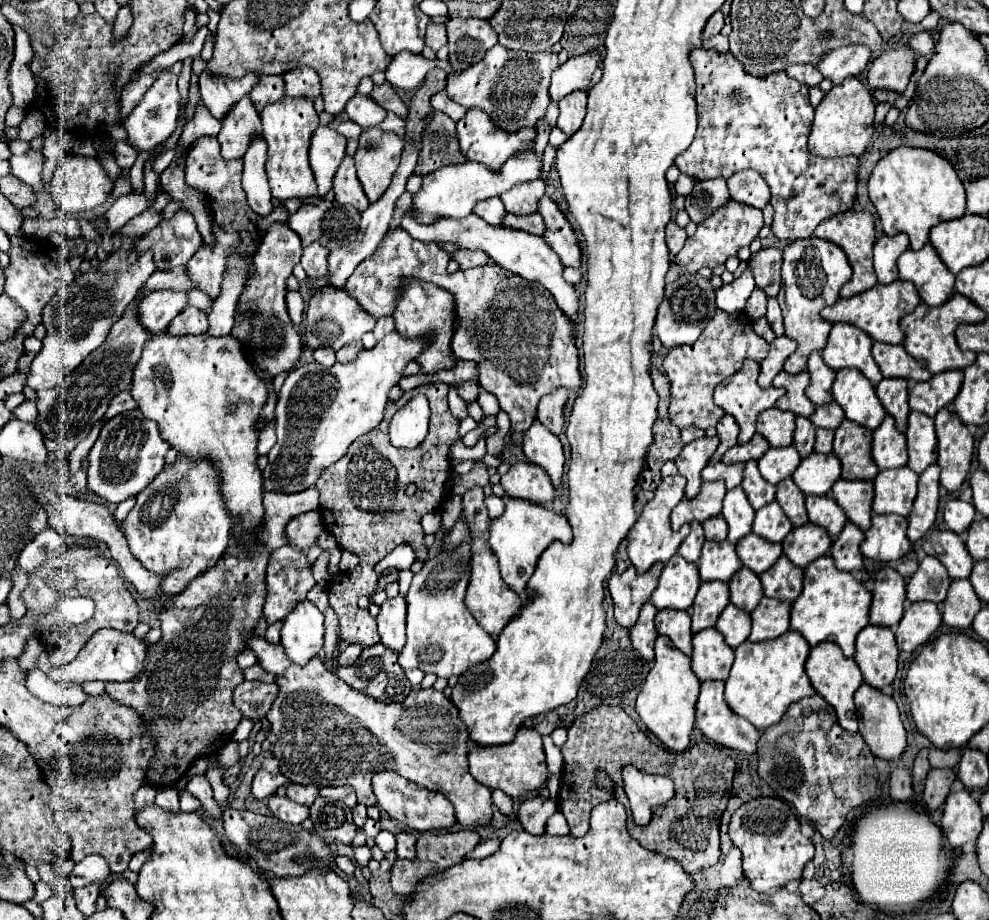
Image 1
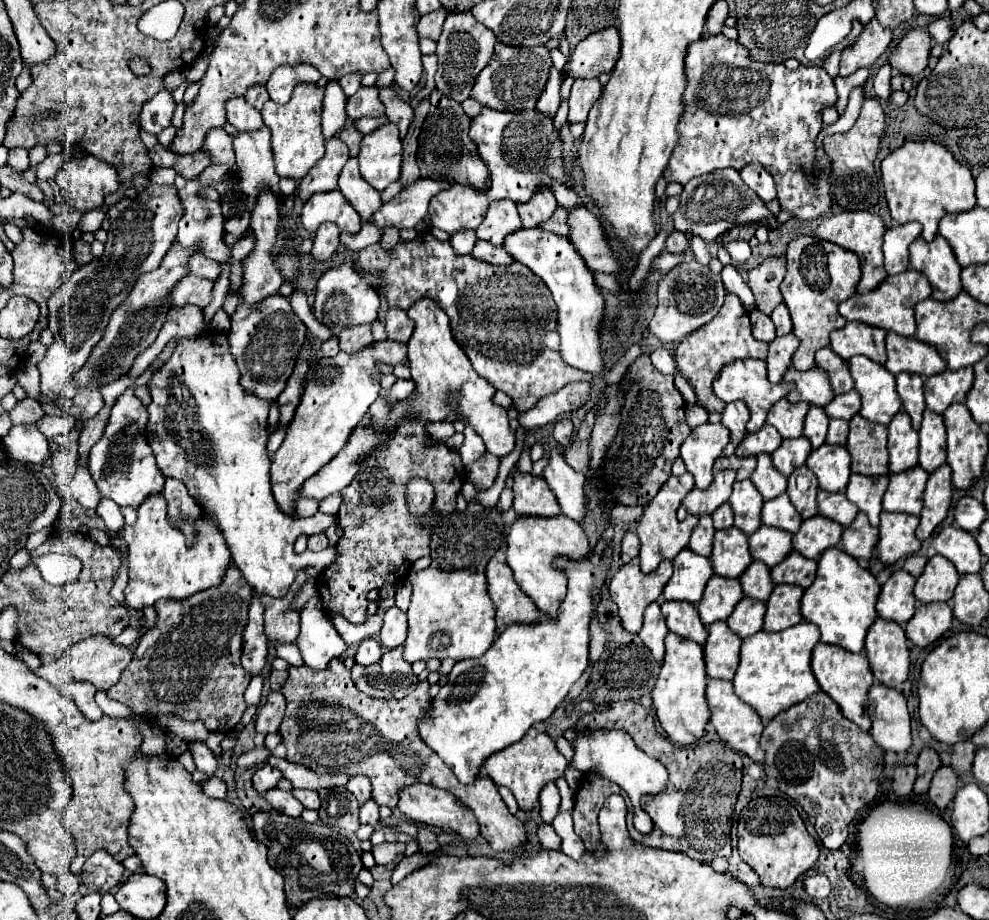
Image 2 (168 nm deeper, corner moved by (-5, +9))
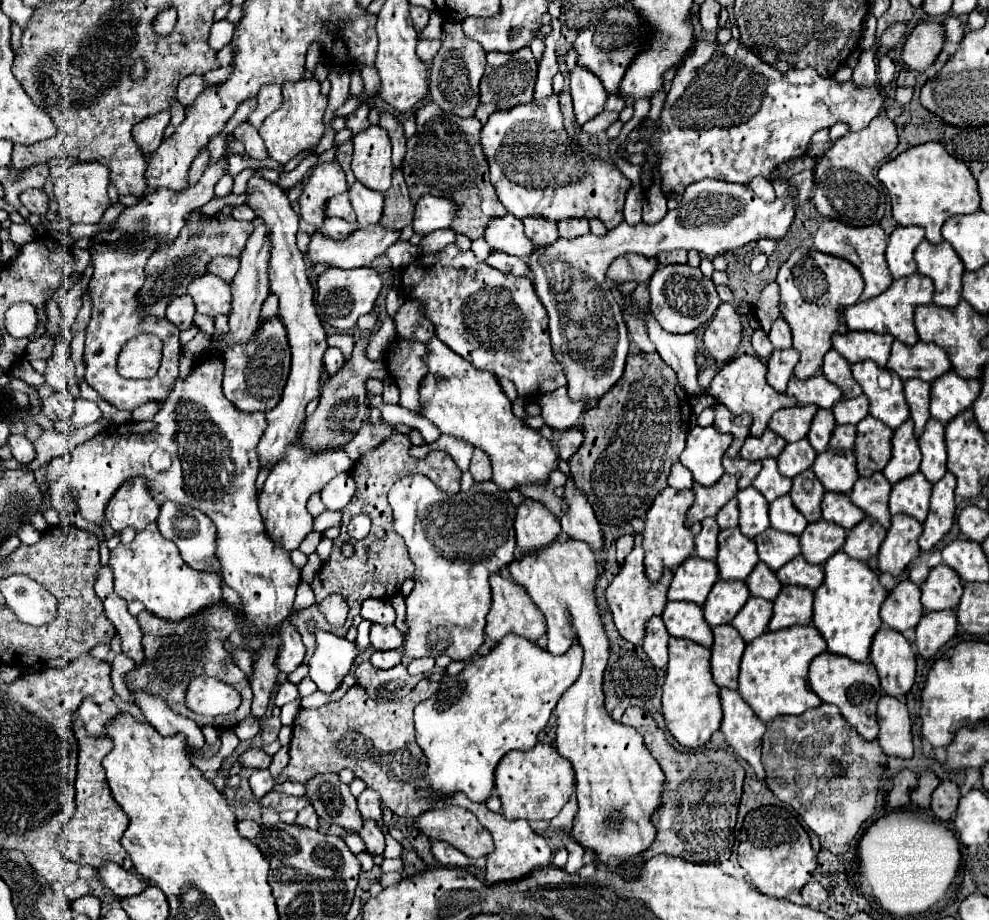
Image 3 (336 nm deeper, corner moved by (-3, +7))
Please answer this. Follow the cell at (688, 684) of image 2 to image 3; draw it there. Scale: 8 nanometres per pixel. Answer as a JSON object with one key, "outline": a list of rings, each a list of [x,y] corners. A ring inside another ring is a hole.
{"outline":[[[670,638],[668,648],[670,660],[666,668],[666,680],[662,684],[664,722],[678,744],[686,748],[698,748],[710,740],[722,722],[722,708],[718,698],[720,688],[714,684],[710,674],[710,648],[686,638]]]}

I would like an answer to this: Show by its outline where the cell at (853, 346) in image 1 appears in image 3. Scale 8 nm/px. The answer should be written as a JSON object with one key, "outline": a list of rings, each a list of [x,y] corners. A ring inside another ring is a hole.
{"outline":[[[846,332],[832,336],[834,350],[840,352],[850,364],[872,360],[880,368],[884,368],[888,362],[892,342],[894,336],[876,334],[876,332]]]}

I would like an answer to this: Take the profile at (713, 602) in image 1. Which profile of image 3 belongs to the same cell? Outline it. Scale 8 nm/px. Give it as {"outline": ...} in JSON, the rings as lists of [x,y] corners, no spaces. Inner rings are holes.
{"outline":[[[718,580],[710,590],[706,604],[702,606],[704,620],[712,628],[718,624],[728,624],[738,614],[738,610],[746,604],[748,598],[750,598],[750,592],[746,582]]]}

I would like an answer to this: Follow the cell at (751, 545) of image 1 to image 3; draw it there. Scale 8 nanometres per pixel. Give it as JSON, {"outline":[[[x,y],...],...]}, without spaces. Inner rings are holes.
{"outline":[[[768,528],[762,534],[758,534],[754,538],[754,542],[756,542],[756,548],[758,548],[760,560],[764,564],[768,564],[774,572],[778,568],[782,568],[786,562],[790,562],[794,556],[800,554],[798,536],[778,532],[774,528]]]}

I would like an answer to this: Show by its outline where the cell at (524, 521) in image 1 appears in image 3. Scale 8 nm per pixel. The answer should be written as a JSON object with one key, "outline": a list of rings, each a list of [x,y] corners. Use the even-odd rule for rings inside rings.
{"outline":[[[558,536],[552,544],[546,548],[538,548],[530,554],[524,554],[522,558],[510,562],[510,574],[514,582],[518,582],[528,596],[534,600],[534,604],[540,608],[540,612],[546,618],[548,624],[548,650],[552,654],[564,654],[572,640],[578,638],[578,642],[584,648],[584,664],[582,664],[582,674],[578,680],[564,692],[560,698],[556,710],[558,710],[558,730],[556,730],[556,748],[558,752],[572,762],[572,768],[576,772],[576,798],[578,798],[578,820],[574,824],[574,838],[588,850],[594,850],[600,858],[600,862],[606,864],[620,864],[622,860],[646,850],[654,836],[656,828],[650,822],[652,812],[660,804],[660,792],[662,792],[662,782],[664,774],[660,770],[660,764],[652,758],[652,754],[646,750],[642,736],[624,724],[614,722],[608,712],[604,710],[604,694],[602,694],[602,674],[608,664],[608,640],[604,634],[604,626],[594,602],[594,580],[598,576],[596,572],[596,558],[594,552],[586,542],[570,540]],[[566,612],[570,612],[572,620],[568,622]],[[610,810],[620,810],[620,818],[624,820],[618,828],[608,826],[604,820],[608,818]]]}

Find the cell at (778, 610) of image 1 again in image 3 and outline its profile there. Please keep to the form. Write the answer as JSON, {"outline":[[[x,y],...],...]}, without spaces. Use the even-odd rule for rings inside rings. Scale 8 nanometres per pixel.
{"outline":[[[782,586],[774,600],[774,614],[770,618],[768,630],[782,630],[796,624],[812,622],[812,590],[802,586]]]}

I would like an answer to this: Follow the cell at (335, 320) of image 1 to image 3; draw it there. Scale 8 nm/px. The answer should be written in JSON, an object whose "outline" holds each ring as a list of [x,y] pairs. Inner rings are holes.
{"outline":[[[328,268],[318,276],[318,298],[316,298],[316,310],[320,320],[334,328],[334,330],[350,330],[356,326],[356,320],[362,314],[368,314],[382,290],[382,278],[372,268],[354,268],[354,270],[342,270],[342,268]]]}

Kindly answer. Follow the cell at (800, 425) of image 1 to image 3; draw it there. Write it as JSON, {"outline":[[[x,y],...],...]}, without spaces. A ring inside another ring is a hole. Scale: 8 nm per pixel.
{"outline":[[[830,410],[816,412],[812,426],[810,426],[810,432],[808,432],[808,442],[812,444],[812,448],[816,452],[824,452],[828,448],[828,440],[830,440],[834,426],[836,426],[836,422],[834,422],[834,416]]]}

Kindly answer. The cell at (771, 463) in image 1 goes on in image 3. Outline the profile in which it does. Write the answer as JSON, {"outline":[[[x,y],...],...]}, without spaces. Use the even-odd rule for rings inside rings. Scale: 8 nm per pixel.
{"outline":[[[804,438],[804,440],[798,440],[798,442],[786,444],[786,448],[780,452],[780,456],[776,460],[778,460],[780,474],[794,478],[800,472],[808,470],[812,466],[814,458],[816,458],[816,452],[810,446],[810,442]]]}

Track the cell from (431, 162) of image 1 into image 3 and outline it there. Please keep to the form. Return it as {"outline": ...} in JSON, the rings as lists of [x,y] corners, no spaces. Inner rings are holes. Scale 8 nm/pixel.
{"outline":[[[434,102],[418,108],[416,120],[418,130],[412,138],[408,138],[408,152],[402,164],[410,198],[418,202],[424,192],[452,198],[458,204],[458,220],[462,220],[452,222],[452,230],[456,230],[458,234],[462,232],[470,240],[480,238],[490,218],[506,214],[506,208],[494,192],[494,186],[488,176],[488,162],[482,154],[482,124],[476,118],[460,118],[454,114],[446,114]]]}

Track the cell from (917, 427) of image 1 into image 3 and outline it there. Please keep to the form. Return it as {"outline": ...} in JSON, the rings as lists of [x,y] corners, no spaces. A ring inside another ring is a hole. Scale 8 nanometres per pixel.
{"outline":[[[930,418],[922,436],[918,438],[922,450],[920,472],[928,482],[938,482],[946,474],[946,444],[944,444],[944,424]]]}

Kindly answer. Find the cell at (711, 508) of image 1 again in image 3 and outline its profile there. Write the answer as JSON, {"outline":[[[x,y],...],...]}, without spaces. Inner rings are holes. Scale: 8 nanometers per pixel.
{"outline":[[[724,474],[714,486],[704,488],[700,484],[694,484],[694,504],[688,510],[688,524],[694,520],[704,520],[708,516],[716,516],[716,512],[736,496],[738,492],[738,474]]]}

